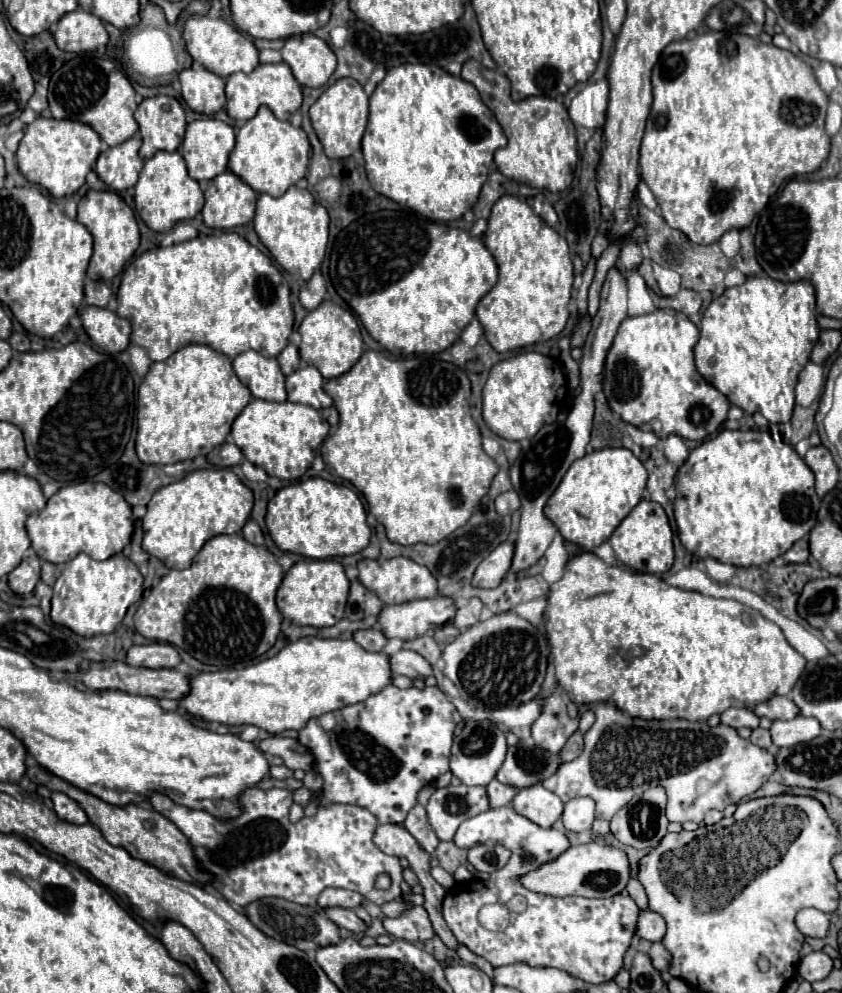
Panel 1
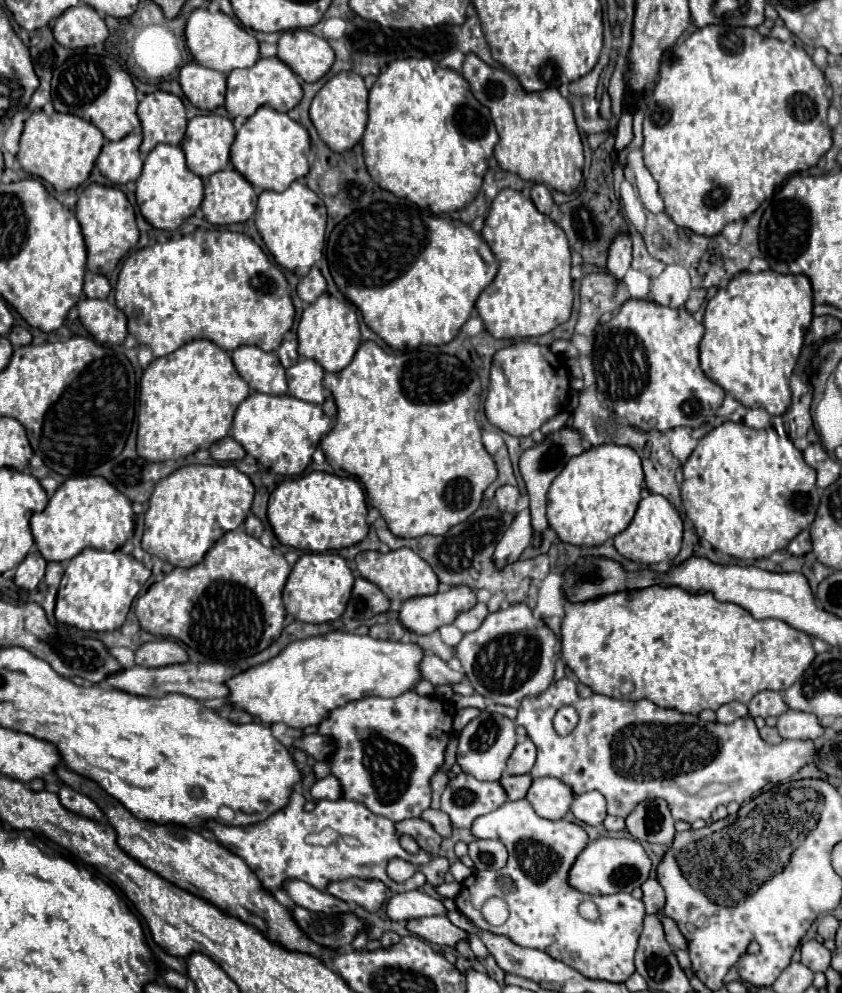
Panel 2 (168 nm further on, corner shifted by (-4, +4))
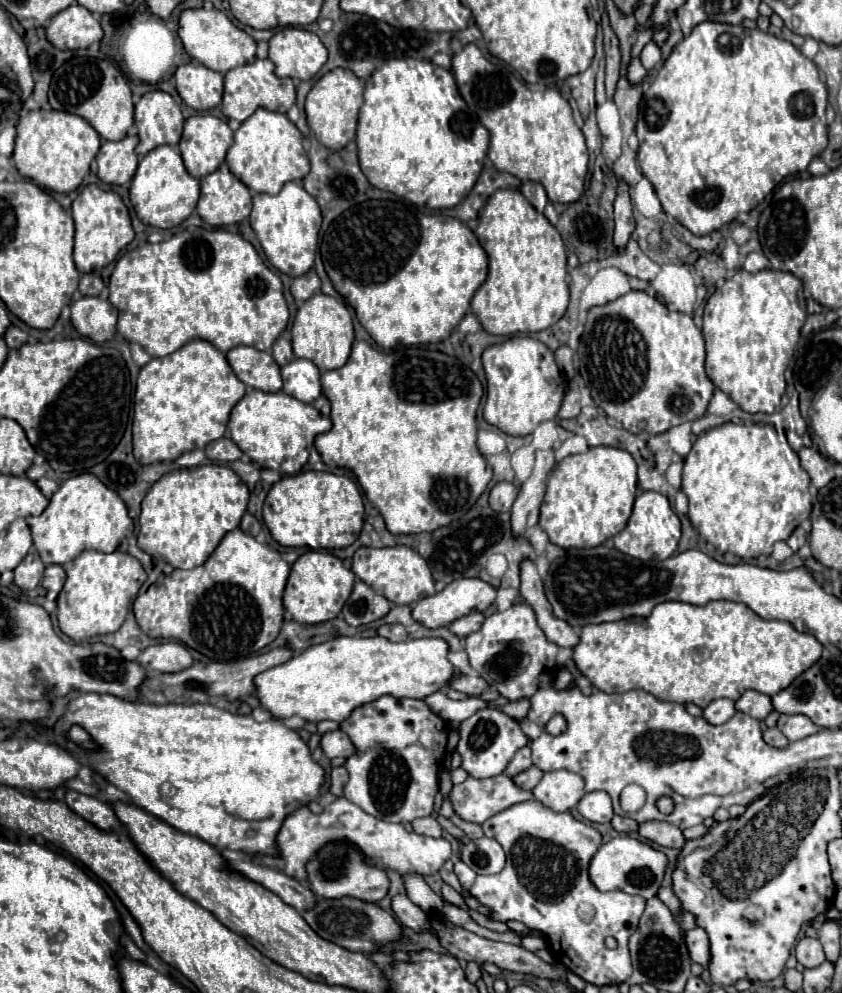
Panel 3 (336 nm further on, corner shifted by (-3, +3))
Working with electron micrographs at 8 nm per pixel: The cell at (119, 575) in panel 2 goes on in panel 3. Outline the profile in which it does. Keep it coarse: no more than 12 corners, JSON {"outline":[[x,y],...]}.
{"outline":[[84,550],[64,568],[60,630],[76,642],[116,632],[142,564]]}

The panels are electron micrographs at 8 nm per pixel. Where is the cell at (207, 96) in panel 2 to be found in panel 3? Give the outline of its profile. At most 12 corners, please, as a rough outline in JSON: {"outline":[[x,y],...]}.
{"outline":[[182,64],[176,90],[186,106],[210,110],[222,102],[222,74]]}

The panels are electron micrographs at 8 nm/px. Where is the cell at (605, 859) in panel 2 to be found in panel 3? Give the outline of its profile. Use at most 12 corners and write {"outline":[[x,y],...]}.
{"outline":[[636,838],[602,844],[590,878],[602,892],[644,898],[662,886],[668,858]]}

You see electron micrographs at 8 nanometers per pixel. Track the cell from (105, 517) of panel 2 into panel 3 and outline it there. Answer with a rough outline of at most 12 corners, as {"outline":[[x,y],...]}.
{"outline":[[90,472],[26,522],[44,564],[114,552],[132,530]]}

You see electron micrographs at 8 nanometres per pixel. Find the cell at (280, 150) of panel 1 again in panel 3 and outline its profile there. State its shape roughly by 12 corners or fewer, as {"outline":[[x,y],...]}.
{"outline":[[258,108],[234,132],[230,172],[278,194],[308,174],[300,130]]}

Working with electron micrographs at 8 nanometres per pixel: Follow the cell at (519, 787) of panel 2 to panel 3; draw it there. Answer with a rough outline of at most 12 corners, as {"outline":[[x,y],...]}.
{"outline":[[536,766],[520,772],[512,780],[526,790],[532,790],[544,772]]}

